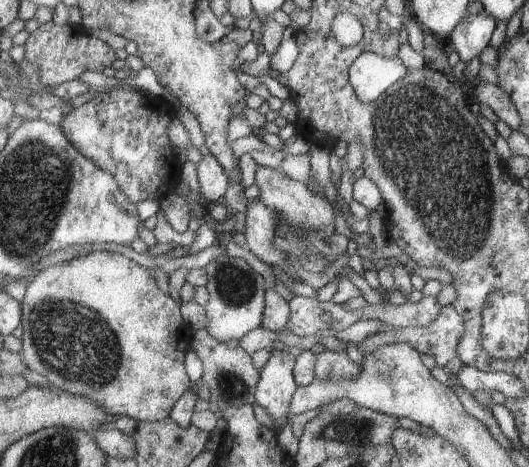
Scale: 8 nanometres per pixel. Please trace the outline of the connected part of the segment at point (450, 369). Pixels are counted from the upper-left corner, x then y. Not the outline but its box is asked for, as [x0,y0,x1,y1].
[356,304,464,375]

